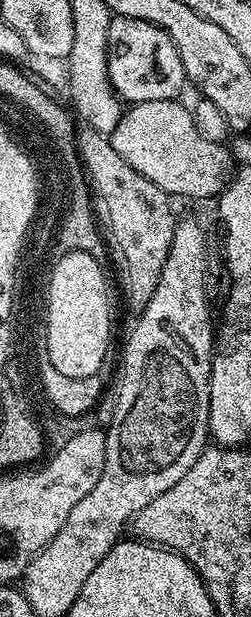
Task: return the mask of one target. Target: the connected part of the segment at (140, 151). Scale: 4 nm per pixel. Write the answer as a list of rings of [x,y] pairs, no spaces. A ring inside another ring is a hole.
[[[172,98],[132,103],[112,132],[113,147],[131,168],[135,168],[135,172],[147,176],[151,184],[159,184],[166,194],[216,199],[235,173],[234,155],[230,147],[228,150],[215,139],[200,134],[193,127],[188,108],[179,103]]]

